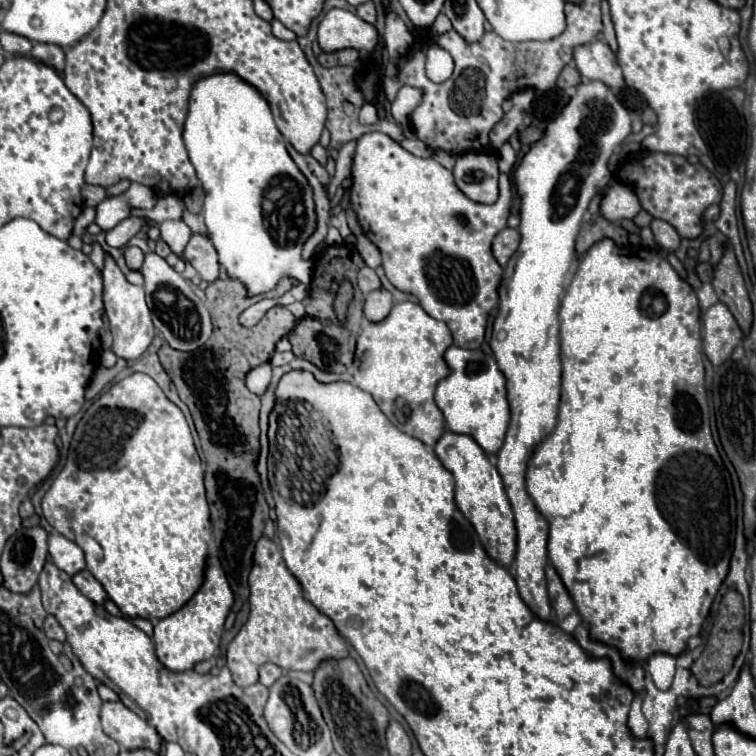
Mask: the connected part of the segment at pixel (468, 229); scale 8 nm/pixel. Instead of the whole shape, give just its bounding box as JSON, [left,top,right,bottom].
[352,133,512,347]

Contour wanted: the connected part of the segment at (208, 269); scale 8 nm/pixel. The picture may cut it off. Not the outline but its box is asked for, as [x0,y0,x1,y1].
[184,233,220,283]

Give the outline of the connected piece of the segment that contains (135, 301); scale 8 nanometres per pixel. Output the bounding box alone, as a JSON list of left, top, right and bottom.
[102,257,154,361]

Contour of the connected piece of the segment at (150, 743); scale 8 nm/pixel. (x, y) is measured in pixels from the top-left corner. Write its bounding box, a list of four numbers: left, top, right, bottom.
[102,701,160,755]

